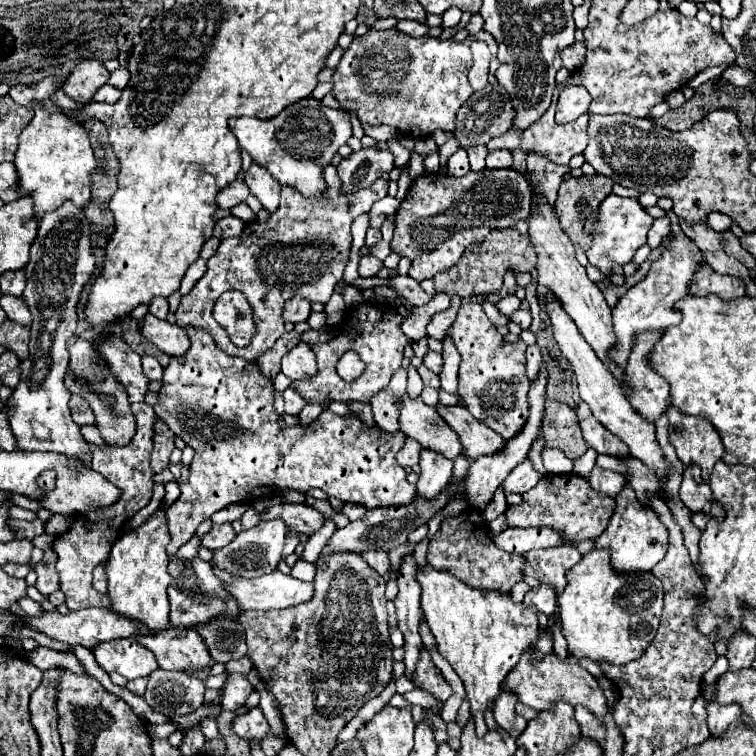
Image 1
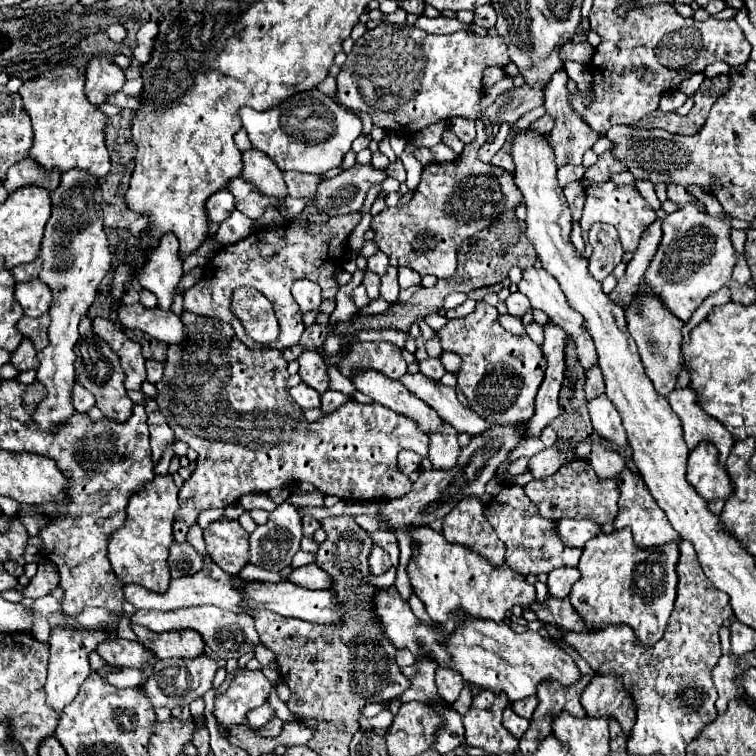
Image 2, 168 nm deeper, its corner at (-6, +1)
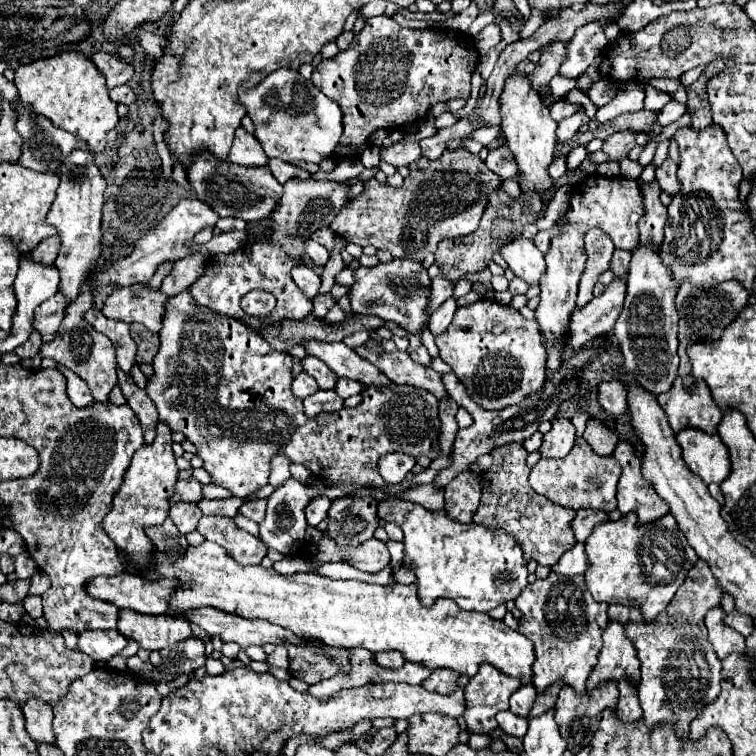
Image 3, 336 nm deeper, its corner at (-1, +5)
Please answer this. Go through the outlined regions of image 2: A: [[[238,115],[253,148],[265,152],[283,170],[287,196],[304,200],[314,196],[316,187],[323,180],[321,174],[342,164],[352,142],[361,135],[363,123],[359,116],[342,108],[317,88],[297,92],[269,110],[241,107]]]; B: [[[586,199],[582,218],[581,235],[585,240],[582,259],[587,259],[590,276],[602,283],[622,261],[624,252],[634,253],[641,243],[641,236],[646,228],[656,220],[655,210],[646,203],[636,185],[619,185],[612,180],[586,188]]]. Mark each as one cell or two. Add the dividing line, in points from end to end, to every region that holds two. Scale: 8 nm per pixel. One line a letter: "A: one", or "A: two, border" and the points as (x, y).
A: two, border (283, 172), (296, 170), (319, 175)
B: two, border (624, 251), (616, 230), (609, 223), (596, 222), (588, 231), (591, 254), (587, 259)

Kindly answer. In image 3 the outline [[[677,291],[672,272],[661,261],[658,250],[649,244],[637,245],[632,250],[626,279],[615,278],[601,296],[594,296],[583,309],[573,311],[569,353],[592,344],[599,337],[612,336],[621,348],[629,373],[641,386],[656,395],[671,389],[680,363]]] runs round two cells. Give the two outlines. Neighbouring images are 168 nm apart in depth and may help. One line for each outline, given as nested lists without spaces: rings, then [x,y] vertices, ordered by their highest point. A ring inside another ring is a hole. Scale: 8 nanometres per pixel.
[[[637,245],[632,250],[628,269],[627,293],[620,316],[614,324],[611,336],[623,353],[625,366],[635,380],[652,394],[662,394],[677,378],[680,358],[678,356],[678,320],[676,295],[678,285],[670,268],[661,261],[658,250],[650,245]]]
[[[615,278],[601,296],[594,296],[583,309],[572,315],[571,342],[568,351],[592,344],[602,336],[611,336],[627,293],[627,279]]]

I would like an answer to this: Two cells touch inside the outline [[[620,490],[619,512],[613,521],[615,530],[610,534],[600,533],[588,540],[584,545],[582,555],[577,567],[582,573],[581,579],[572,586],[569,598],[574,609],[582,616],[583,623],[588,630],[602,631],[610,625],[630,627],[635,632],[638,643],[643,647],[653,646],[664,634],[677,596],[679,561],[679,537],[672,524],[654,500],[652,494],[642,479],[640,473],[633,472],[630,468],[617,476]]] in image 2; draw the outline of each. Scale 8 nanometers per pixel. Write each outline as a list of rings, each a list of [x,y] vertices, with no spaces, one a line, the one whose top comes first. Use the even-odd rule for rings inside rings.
[[[624,467],[624,470],[617,476],[618,487],[620,490],[619,512],[613,521],[615,529],[631,528],[634,543],[641,548],[659,547],[679,539],[678,532],[674,531],[672,524],[654,500],[652,494],[642,479],[640,473],[633,472],[630,468]]]
[[[627,527],[615,529],[610,534],[600,533],[588,540],[577,564],[582,573],[581,579],[575,582],[567,596],[588,630],[602,631],[610,625],[625,624],[635,632],[638,643],[643,647],[658,642],[666,630],[677,596],[679,541],[676,539],[659,547],[641,548],[634,543],[631,528]]]

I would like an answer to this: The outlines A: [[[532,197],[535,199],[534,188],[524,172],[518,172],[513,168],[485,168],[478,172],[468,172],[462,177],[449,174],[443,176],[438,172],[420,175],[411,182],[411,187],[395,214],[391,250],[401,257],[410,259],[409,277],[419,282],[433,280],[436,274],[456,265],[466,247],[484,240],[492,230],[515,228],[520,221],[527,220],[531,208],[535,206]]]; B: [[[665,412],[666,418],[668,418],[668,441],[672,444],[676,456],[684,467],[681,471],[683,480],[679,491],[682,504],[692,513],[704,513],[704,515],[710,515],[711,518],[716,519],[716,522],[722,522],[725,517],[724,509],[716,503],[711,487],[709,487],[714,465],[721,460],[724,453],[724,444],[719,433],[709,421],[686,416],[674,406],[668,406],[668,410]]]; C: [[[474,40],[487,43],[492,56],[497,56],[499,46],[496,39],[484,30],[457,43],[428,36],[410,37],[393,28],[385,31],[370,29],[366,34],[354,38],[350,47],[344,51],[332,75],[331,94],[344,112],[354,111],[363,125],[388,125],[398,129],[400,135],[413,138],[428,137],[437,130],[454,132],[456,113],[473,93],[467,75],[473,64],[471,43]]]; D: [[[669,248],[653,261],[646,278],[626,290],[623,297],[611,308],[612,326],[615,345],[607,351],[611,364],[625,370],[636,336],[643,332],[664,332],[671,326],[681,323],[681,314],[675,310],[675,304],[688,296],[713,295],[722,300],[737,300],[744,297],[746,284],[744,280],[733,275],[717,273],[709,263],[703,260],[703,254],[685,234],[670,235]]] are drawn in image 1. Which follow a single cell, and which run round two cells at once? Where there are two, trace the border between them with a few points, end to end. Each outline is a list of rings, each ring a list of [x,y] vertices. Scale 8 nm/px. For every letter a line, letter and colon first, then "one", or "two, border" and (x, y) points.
A: one
B: two, border (684, 467), (694, 465), (699, 471), (700, 476), (708, 484)
C: one
D: two, border (703, 260), (690, 279), (687, 287), (689, 293)

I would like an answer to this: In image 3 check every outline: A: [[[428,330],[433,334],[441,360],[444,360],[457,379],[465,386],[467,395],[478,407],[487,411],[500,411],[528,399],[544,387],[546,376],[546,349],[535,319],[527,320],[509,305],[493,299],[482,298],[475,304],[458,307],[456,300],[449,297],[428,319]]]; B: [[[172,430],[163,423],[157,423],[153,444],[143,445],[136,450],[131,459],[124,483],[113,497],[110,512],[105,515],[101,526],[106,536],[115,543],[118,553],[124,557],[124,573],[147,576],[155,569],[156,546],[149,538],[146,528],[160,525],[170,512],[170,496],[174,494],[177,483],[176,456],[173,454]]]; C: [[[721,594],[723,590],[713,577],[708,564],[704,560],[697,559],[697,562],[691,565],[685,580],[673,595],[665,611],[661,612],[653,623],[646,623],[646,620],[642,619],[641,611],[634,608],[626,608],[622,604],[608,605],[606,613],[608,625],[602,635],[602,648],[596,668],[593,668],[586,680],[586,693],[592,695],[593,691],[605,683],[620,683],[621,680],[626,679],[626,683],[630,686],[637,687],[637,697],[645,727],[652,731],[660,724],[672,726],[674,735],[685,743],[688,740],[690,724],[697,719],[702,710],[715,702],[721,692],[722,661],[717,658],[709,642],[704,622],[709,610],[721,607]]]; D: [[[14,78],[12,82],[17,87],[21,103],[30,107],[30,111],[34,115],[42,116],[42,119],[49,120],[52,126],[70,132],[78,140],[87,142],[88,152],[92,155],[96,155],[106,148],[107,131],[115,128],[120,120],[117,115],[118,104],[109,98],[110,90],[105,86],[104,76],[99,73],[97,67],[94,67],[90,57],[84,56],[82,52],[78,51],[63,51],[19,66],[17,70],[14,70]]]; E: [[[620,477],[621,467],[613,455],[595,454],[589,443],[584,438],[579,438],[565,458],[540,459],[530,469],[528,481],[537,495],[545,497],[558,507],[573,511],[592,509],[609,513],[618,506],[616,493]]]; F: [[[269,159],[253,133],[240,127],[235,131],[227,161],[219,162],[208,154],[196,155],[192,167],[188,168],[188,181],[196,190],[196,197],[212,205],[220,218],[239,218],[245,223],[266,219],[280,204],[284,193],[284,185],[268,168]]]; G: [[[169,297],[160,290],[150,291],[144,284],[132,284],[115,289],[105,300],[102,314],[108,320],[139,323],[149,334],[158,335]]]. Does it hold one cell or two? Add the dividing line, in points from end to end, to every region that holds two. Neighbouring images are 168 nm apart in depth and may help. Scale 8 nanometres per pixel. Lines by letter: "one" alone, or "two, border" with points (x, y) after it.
A: two, border (458, 307), (454, 311), (448, 325), (435, 336)
B: one
C: two, border (608, 623), (617, 622), (621, 626), (639, 660), (639, 681), (637, 687)
D: one
E: one
F: two, border (227, 161), (242, 166), (267, 166)
G: one

